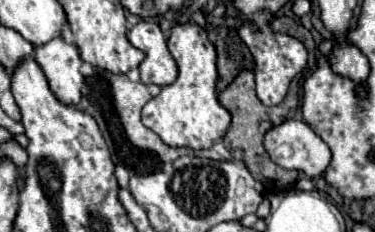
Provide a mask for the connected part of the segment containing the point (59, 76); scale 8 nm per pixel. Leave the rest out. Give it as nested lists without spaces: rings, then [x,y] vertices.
[[[53,39],[35,49],[35,61],[41,65],[53,95],[63,103],[75,107],[81,101],[83,75],[79,71],[81,57],[77,49],[63,39]]]

